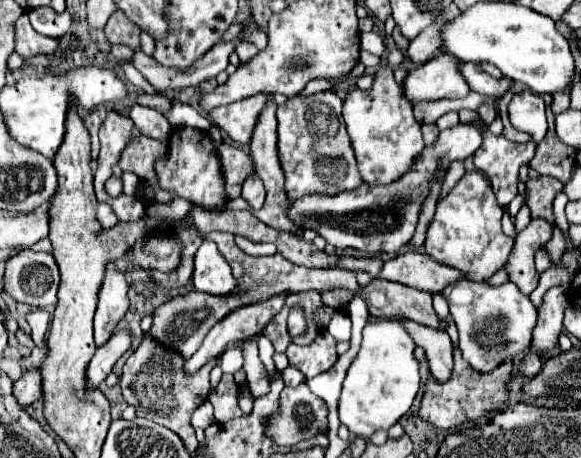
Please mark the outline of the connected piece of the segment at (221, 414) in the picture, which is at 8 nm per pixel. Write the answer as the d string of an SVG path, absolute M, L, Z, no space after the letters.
M230 373L222 375L222 381L218 383L216 395L210 399L214 405L214 419L223 424L236 417L242 417L244 413L240 411L236 395L238 393L238 383Z

